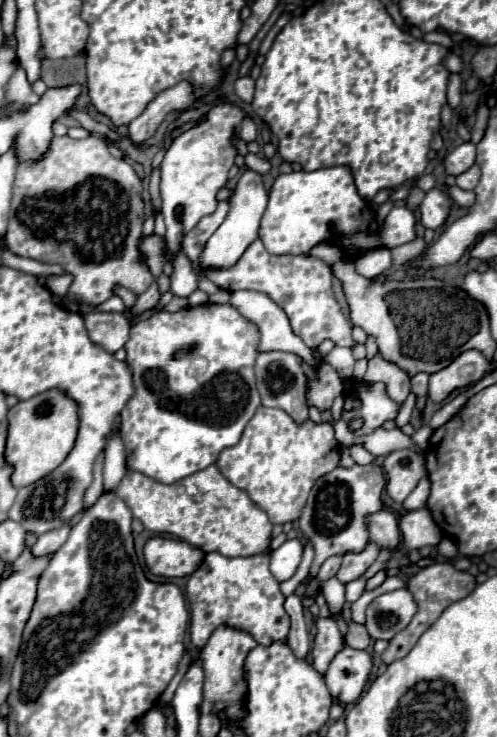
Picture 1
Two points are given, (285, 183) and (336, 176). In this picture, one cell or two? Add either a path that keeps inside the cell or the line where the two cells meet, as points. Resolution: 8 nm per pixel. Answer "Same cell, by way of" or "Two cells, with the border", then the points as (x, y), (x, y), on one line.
Same cell, by way of (300, 187)

